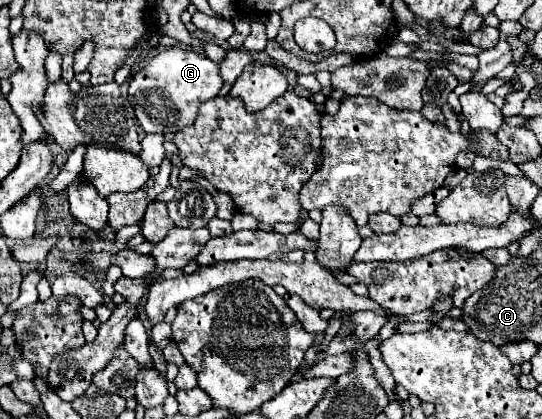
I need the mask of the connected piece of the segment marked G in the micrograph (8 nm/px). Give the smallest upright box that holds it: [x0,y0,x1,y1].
[128,47,222,133]

